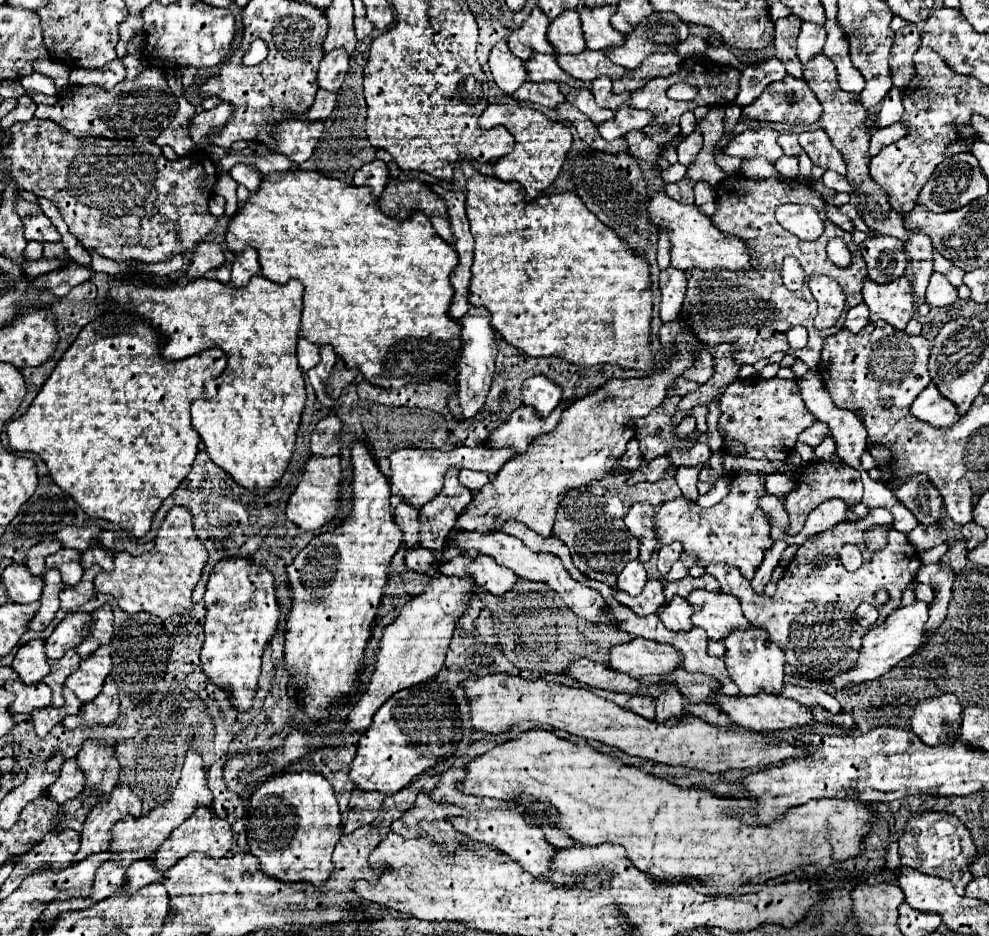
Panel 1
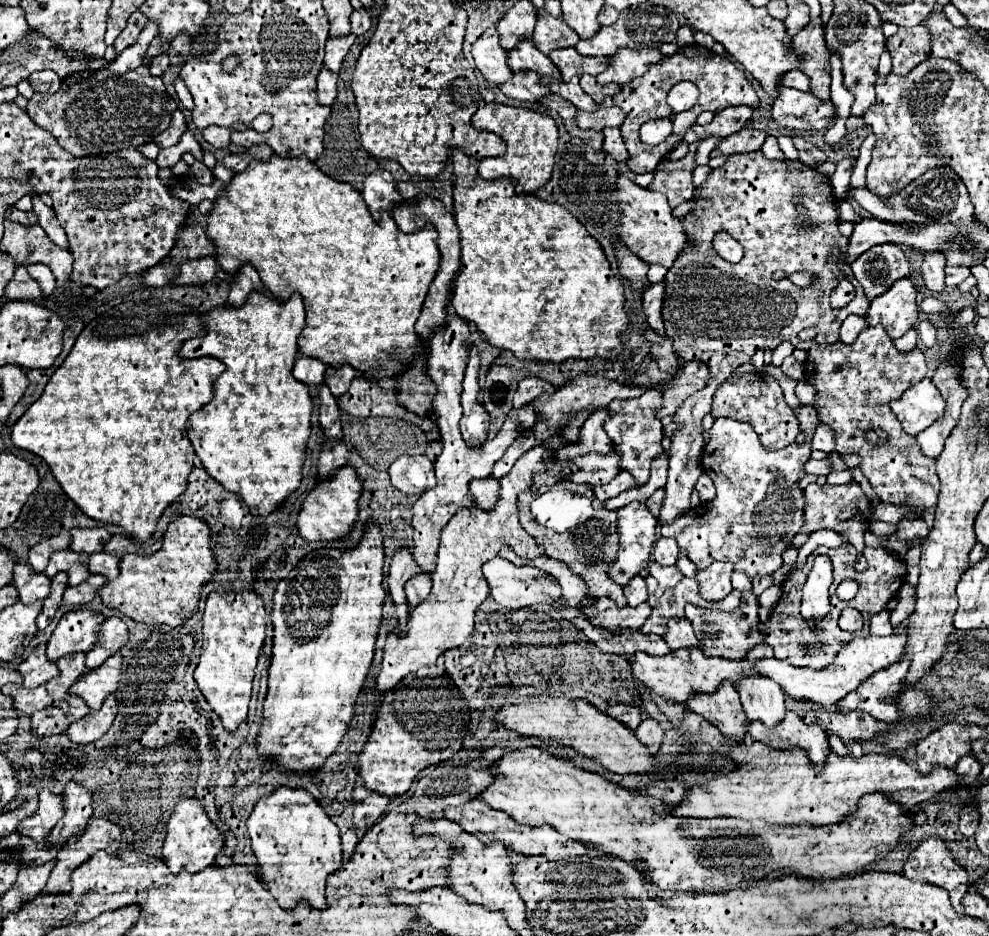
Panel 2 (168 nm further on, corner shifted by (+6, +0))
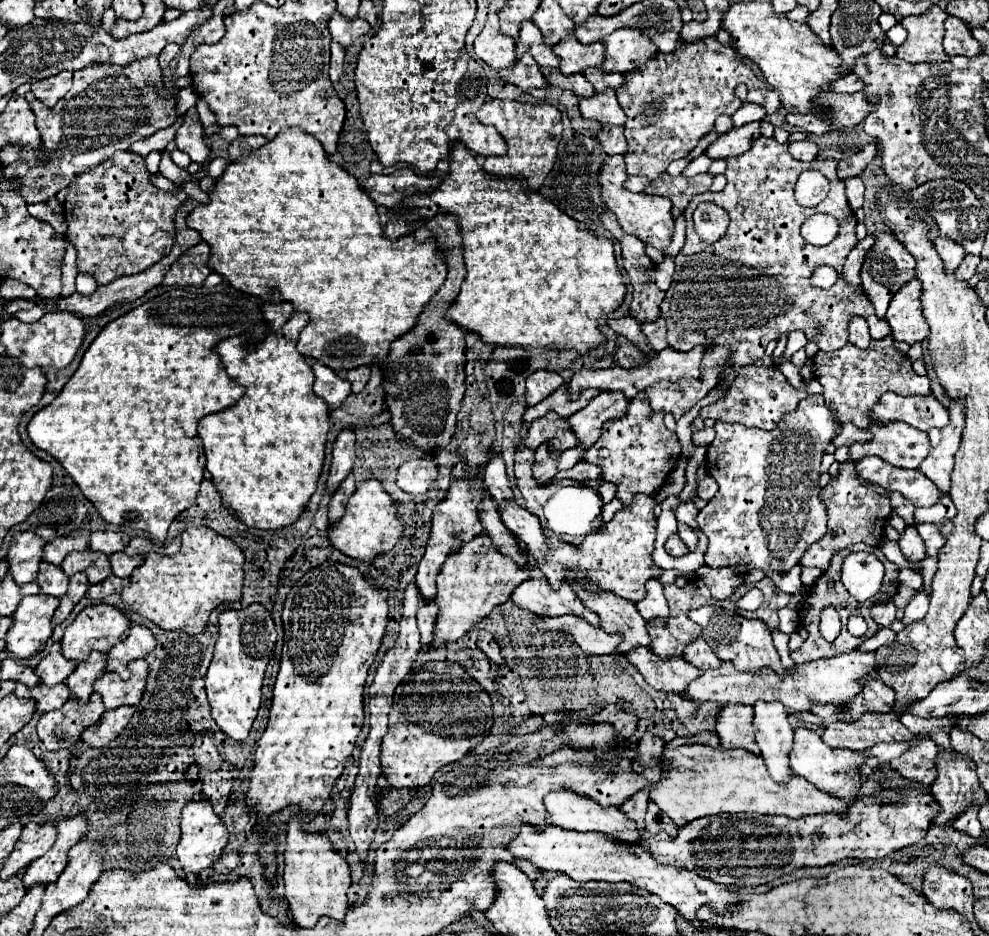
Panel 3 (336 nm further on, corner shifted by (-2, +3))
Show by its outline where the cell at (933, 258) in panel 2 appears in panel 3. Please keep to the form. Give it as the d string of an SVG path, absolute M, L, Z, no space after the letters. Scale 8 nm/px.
M936 236L934 246L936 246L940 258L944 260L944 266L948 268L948 274L952 274L960 266L960 262L964 260L964 256L966 256L964 248L960 244L952 242L948 236Z

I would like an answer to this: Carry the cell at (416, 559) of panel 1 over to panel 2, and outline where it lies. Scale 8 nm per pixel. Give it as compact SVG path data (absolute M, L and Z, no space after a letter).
M418 573L414 575L408 583L406 583L406 597L410 605L416 605L420 601L424 601L424 597L428 597L432 587L432 579L430 573Z

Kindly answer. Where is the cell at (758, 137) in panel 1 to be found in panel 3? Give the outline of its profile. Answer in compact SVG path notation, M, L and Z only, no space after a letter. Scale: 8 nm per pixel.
M752 122L740 128L732 128L730 132L718 136L704 154L708 154L708 158L712 160L726 160L730 156L738 156L744 154L746 150L750 150L752 142L756 142L756 138L760 136L760 124Z

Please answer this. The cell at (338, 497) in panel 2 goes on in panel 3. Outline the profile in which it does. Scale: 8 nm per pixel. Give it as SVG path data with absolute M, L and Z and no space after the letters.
M366 480L358 484L356 492L350 496L344 518L336 526L330 526L328 538L346 556L372 564L376 556L390 552L402 536L404 536L404 522L400 520L398 514L398 502L382 488L378 480Z

